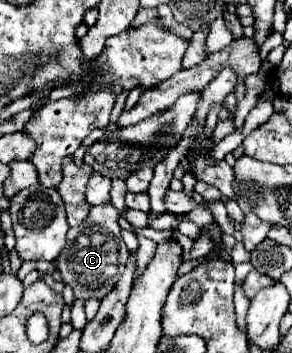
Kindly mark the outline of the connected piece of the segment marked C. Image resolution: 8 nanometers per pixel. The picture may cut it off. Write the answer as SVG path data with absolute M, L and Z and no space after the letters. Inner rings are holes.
M105 204L105 206L91 208L89 220L87 220L87 222L91 222L89 226L93 226L91 230L69 228L69 236L67 236L69 244L55 260L55 266L63 276L63 284L73 288L77 300L83 300L83 302L87 302L91 298L101 300L117 286L117 280L121 278L125 264L127 264L127 256L129 256L129 250L119 236L121 228L119 228L117 220L119 220L119 214L113 208L113 204ZM95 232L101 236L95 236ZM81 234L87 234L87 236L81 236Z

